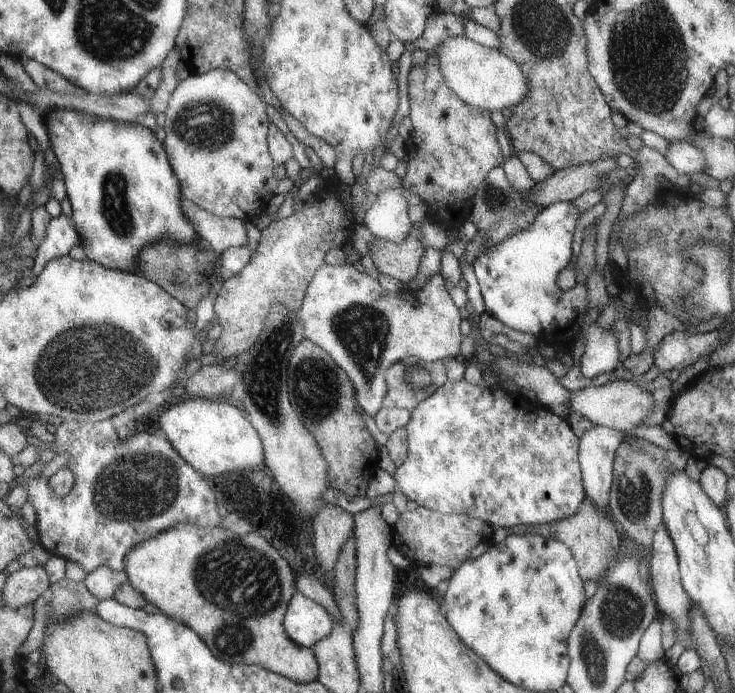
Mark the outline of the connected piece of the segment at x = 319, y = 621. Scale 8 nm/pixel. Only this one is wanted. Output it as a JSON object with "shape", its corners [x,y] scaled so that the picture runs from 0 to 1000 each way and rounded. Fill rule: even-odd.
{"shape":[[[405,856],[395,867],[388,889],[388,906],[400,926],[423,934],[453,913],[456,893],[437,872]]]}

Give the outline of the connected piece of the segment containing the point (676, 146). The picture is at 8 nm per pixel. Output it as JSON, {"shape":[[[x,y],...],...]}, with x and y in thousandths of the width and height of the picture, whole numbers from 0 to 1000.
{"shape":[[[914,203],[905,228],[927,251],[950,251],[959,245],[958,221],[939,203]]]}

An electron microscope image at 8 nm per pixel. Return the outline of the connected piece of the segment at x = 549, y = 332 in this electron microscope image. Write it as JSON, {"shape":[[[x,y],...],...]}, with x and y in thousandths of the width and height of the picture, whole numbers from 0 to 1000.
{"shape":[[[758,291],[740,299],[728,312],[728,316],[709,333],[699,335],[688,345],[664,355],[642,380],[648,401],[654,416],[660,439],[660,455],[676,459],[683,468],[688,468],[705,479],[727,482],[731,494],[735,488],[759,488],[765,482],[776,479],[776,488],[767,494],[785,491],[789,466],[796,463],[797,450],[801,444],[800,414],[795,408],[786,408],[770,421],[759,418],[759,395],[773,384],[778,367],[778,341],[784,329],[784,317],[789,306],[778,291]]]}

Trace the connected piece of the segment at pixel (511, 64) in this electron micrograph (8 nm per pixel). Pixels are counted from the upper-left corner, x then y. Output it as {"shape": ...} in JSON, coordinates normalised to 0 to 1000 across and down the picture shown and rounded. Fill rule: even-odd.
{"shape":[[[634,51],[608,53],[595,69],[582,74],[585,82],[593,82],[599,91],[605,117],[620,136],[635,149],[659,159],[682,160],[707,152],[724,133],[718,107],[698,85],[683,78],[682,72],[656,66]]]}

